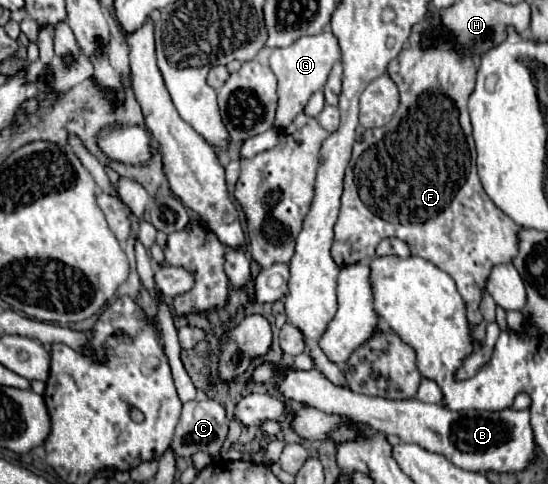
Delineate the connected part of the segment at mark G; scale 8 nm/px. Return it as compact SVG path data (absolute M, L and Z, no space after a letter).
M323 31L319 35L305 35L299 37L295 43L291 43L289 47L279 47L271 53L269 57L269 67L275 73L279 85L277 85L277 115L275 115L275 129L283 131L285 127L289 127L293 123L293 119L305 109L309 97L323 89L329 71L333 67L335 61L339 61L341 51L337 45L337 39L331 31Z

